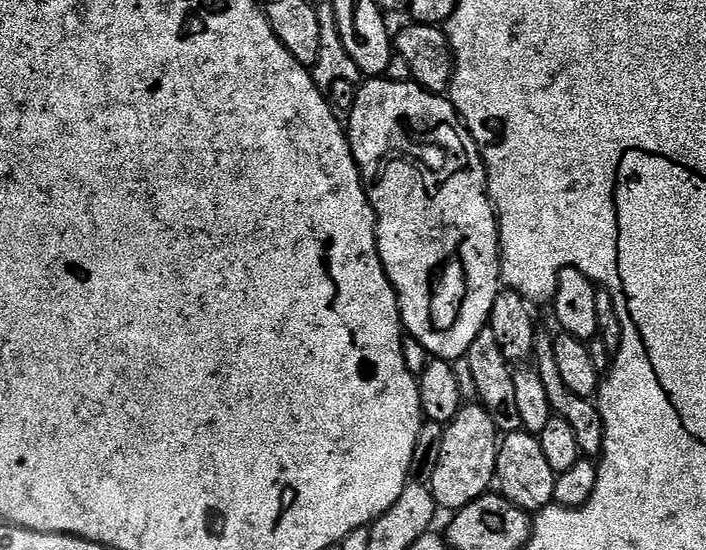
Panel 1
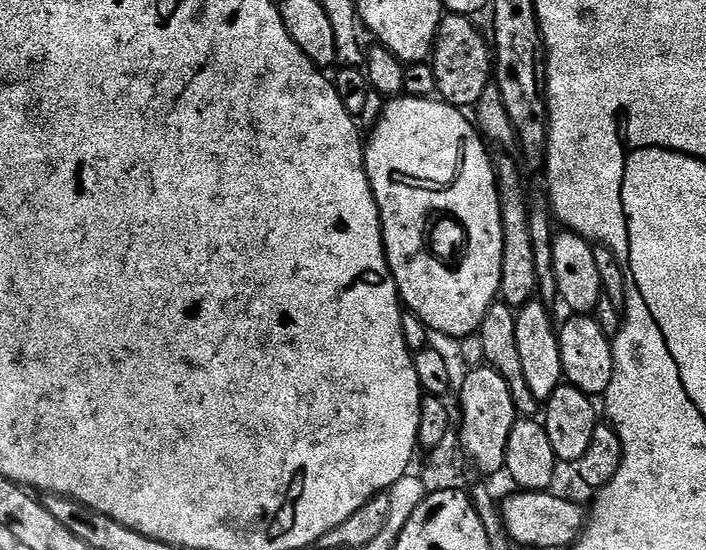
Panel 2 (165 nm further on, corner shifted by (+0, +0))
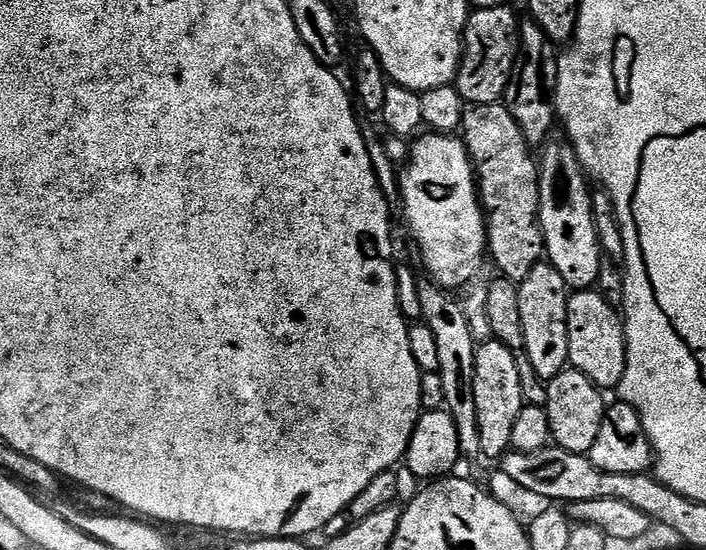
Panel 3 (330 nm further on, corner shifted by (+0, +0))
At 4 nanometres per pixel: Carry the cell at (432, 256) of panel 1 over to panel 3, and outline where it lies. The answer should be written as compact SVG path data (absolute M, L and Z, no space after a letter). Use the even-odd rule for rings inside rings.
M424 134L411 145L407 161L399 173L400 199L404 208L404 220L408 223L408 232L420 251L420 260L432 283L441 288L457 290L468 284L480 272L488 250L488 226L486 213L480 207L480 193L476 179L476 169L468 157L468 147L463 139L452 134Z

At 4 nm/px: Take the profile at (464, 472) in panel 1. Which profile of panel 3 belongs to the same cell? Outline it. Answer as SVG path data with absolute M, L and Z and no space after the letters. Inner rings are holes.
M491 338L490 340L481 343L476 350L476 361L474 362L474 402L480 407L480 413L478 414L478 435L481 439L481 452L480 456L486 458L489 456L490 459L499 461L503 457L504 453L512 448L512 435L514 434L514 422L518 422L518 414L522 414L524 405L526 403L524 399L524 391L522 390L522 378L518 378L518 366L514 363L514 354L510 354L510 350L502 342L498 342L496 339Z

